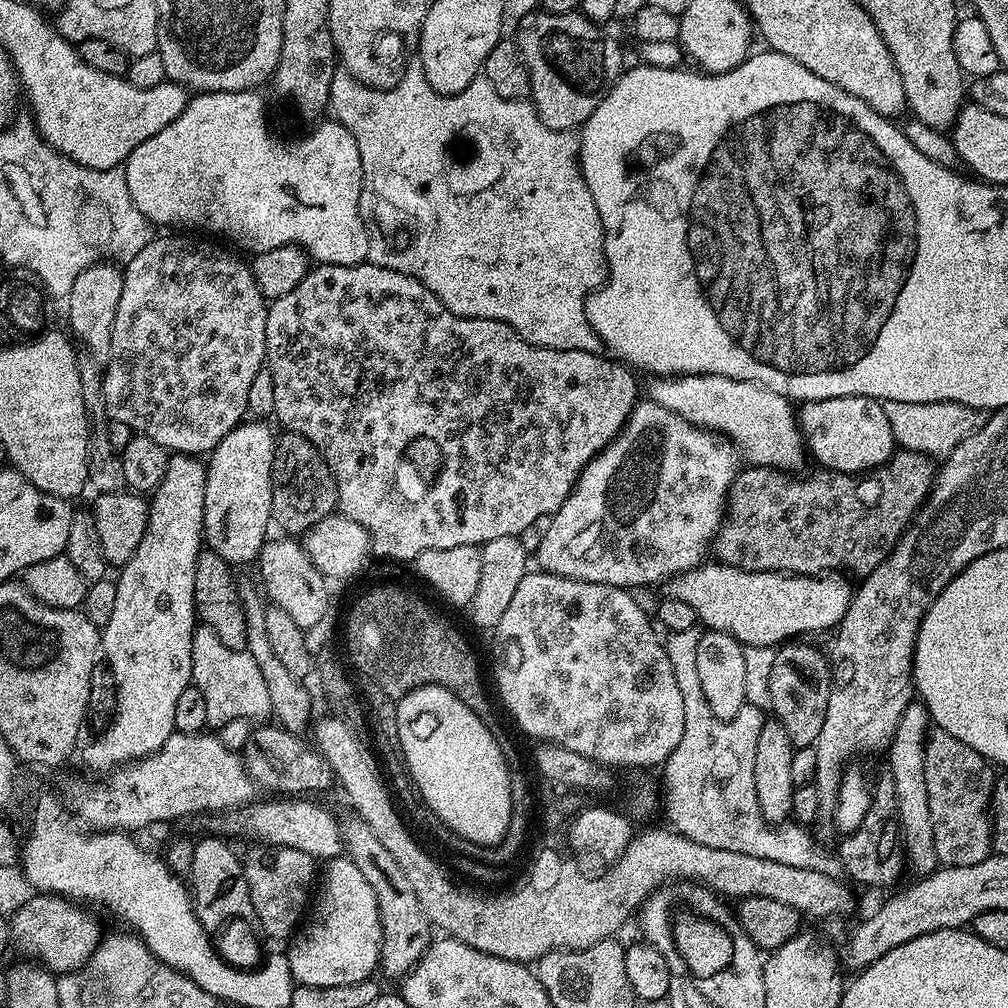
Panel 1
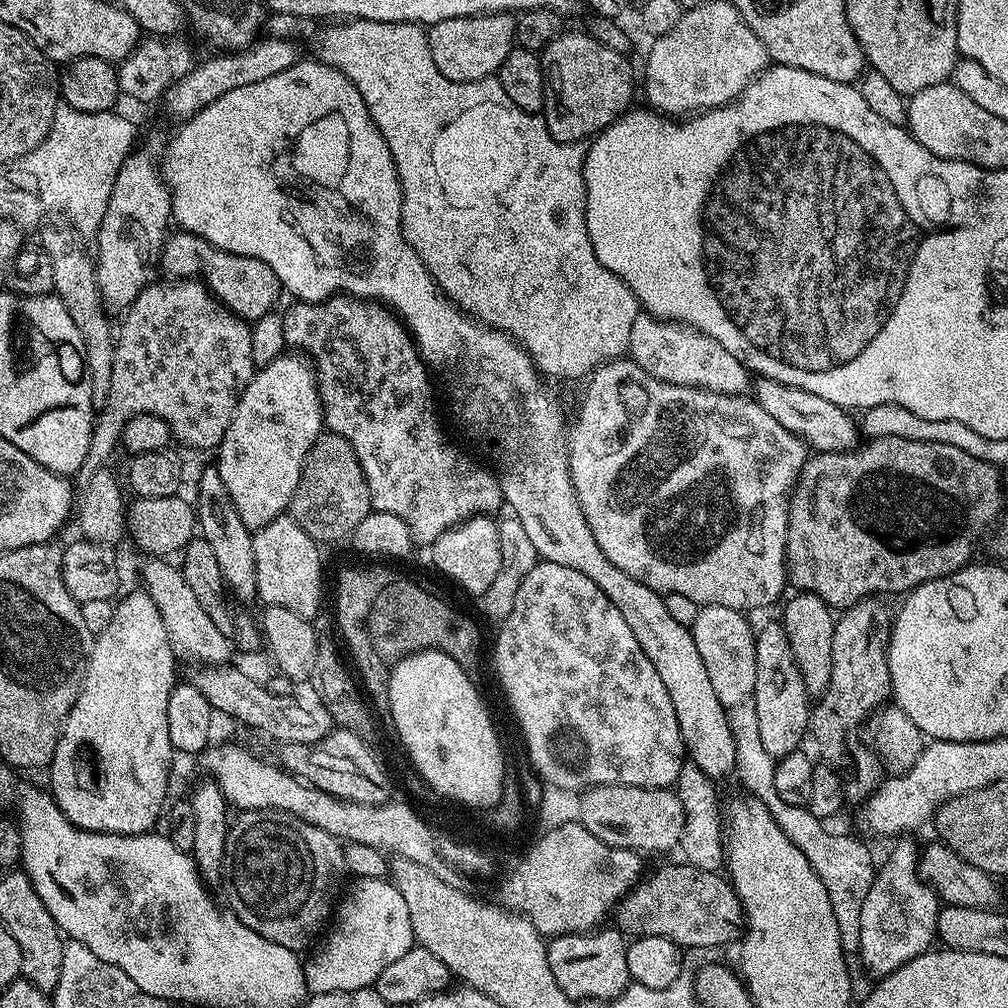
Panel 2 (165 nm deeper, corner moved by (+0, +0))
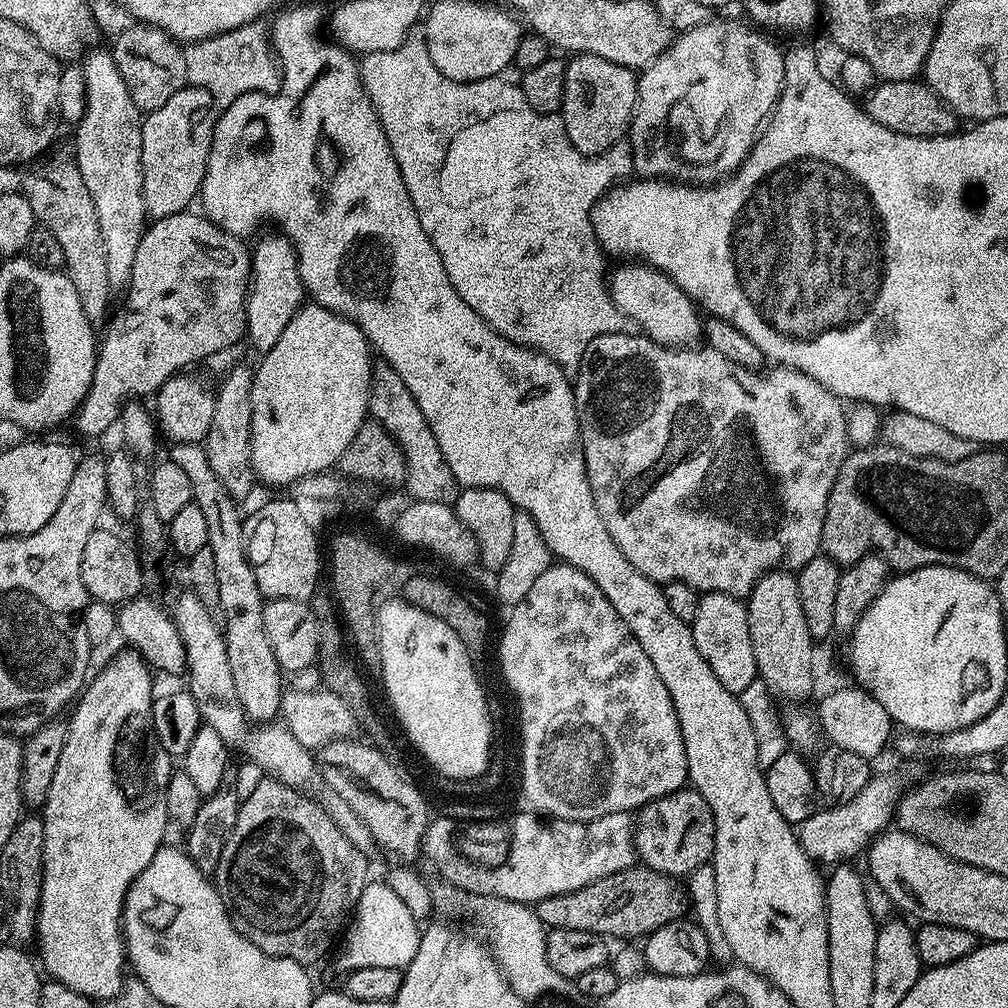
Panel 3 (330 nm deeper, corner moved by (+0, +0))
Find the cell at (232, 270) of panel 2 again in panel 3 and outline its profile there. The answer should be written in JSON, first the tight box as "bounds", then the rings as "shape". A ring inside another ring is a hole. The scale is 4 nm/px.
{"bounds":[74,210,252,436],"shape":[[[185,210],[178,214],[170,214],[161,220],[152,220],[145,227],[144,237],[138,242],[138,254],[134,254],[134,270],[130,270],[130,278],[128,279],[128,287],[124,300],[124,305],[120,309],[111,313],[110,319],[107,321],[106,327],[103,329],[102,335],[98,340],[96,349],[96,365],[94,366],[94,378],[90,382],[90,390],[86,394],[84,400],[76,410],[74,423],[76,428],[84,436],[100,436],[108,427],[115,425],[120,419],[120,411],[124,405],[129,403],[133,398],[144,398],[140,396],[151,397],[161,388],[172,376],[183,373],[187,364],[196,364],[199,360],[204,360],[207,356],[216,356],[219,352],[224,352],[227,348],[235,346],[239,340],[245,339],[248,331],[248,323],[246,322],[246,302],[248,301],[248,282],[252,278],[252,258],[250,248],[241,237],[231,236],[229,232],[219,228],[217,224],[213,224],[207,216],[197,214],[195,211]]]}

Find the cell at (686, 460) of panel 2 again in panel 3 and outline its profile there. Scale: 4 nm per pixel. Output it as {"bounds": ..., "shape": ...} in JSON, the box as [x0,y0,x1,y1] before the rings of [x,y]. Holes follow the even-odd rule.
{"bounds":[574,334,850,598],"shape":[[[602,334],[586,346],[584,357],[574,376],[576,417],[580,427],[580,441],[586,462],[586,475],[594,494],[594,506],[614,538],[614,546],[626,554],[626,562],[646,578],[663,586],[670,582],[686,582],[697,592],[721,592],[737,598],[747,598],[752,587],[767,572],[784,569],[799,570],[821,551],[822,526],[826,506],[834,482],[850,451],[848,418],[845,405],[826,386],[793,368],[772,366],[763,374],[738,366],[730,358],[722,358],[718,350],[707,346],[667,348],[650,337],[637,334]]]}

